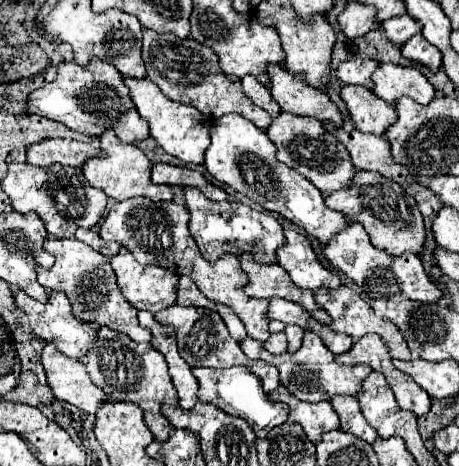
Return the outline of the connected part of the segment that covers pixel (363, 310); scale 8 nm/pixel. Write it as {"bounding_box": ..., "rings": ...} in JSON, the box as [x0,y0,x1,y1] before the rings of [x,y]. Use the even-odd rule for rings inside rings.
{"bounding_box":[314,286,412,360],"rings":[[[340,286],[338,290],[316,290],[316,292],[314,292],[314,298],[316,298],[316,302],[332,316],[332,320],[334,320],[334,322],[330,324],[332,330],[342,332],[342,334],[348,334],[348,336],[352,336],[352,338],[362,338],[364,334],[376,332],[376,334],[380,334],[380,336],[386,340],[392,358],[412,360],[410,348],[408,348],[404,336],[400,334],[400,330],[398,330],[390,320],[378,316],[378,314],[372,310],[372,306],[370,306],[366,300],[362,300],[360,294],[356,294],[352,288]]]}

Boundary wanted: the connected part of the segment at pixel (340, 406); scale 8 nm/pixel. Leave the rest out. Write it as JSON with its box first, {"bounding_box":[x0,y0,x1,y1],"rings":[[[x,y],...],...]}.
{"bounding_box":[330,396,378,444],"rings":[[[338,396],[338,398],[332,398],[330,402],[340,416],[340,428],[342,430],[346,430],[346,432],[362,438],[364,442],[370,442],[370,444],[378,438],[376,430],[370,428],[370,424],[362,416],[358,400],[354,396]]]}

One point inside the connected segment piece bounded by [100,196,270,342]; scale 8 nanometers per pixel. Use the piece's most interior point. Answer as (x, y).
(156, 233)

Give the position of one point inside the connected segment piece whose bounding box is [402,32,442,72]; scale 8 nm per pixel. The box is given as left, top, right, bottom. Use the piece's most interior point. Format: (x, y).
(416, 48)

